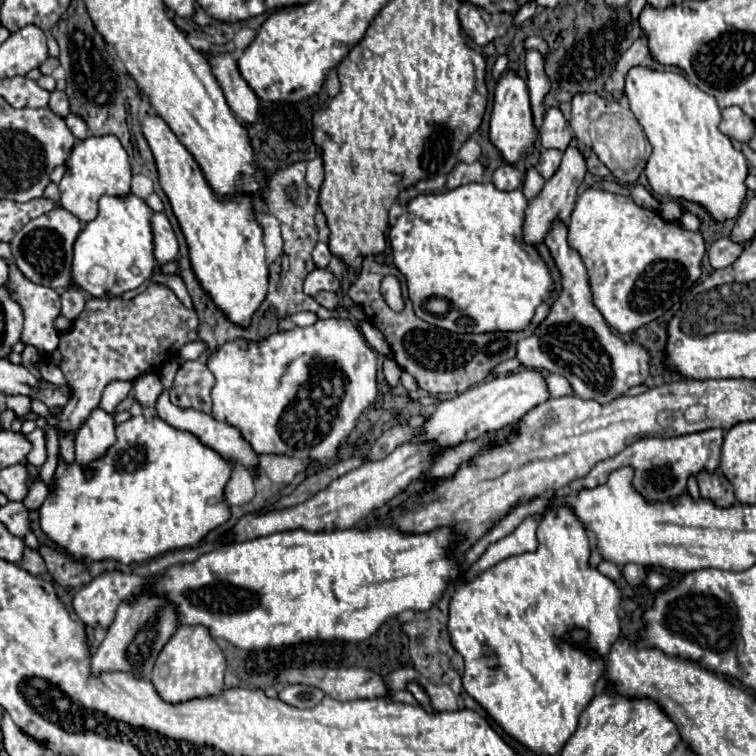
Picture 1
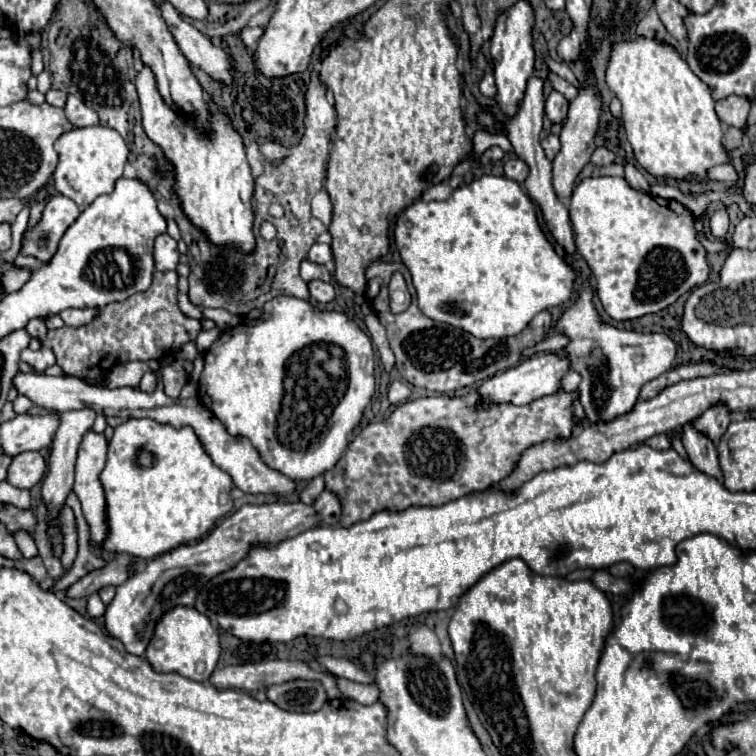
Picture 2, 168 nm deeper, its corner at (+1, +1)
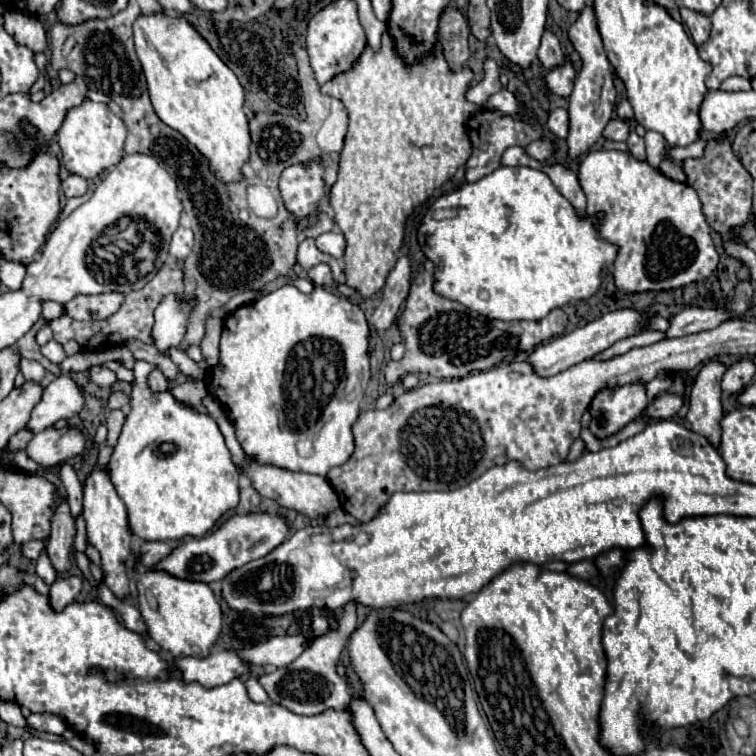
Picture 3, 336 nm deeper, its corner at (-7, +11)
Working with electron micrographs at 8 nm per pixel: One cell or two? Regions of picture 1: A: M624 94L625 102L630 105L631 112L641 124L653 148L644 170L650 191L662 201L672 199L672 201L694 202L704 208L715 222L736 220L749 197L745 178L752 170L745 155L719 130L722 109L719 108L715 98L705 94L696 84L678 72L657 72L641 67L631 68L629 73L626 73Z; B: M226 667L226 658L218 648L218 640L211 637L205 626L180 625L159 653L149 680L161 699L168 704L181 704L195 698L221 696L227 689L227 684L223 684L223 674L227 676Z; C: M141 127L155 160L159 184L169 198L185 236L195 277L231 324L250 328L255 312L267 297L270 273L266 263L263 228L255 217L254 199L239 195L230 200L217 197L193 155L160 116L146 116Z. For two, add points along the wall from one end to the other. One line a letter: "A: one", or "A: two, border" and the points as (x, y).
A: one
B: one
C: one

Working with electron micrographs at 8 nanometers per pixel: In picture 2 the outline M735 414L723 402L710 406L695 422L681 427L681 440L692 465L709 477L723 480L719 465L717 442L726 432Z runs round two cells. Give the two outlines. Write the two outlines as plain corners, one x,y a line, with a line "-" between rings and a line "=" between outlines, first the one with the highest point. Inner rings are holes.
719,402
710,406
701,417
695,419
694,425
698,431
712,439
712,442
717,443
734,418
735,414
729,411
727,405
=
694,422
685,423
680,430
687,458
692,465
709,477
722,481
723,475
719,465
717,444
698,431

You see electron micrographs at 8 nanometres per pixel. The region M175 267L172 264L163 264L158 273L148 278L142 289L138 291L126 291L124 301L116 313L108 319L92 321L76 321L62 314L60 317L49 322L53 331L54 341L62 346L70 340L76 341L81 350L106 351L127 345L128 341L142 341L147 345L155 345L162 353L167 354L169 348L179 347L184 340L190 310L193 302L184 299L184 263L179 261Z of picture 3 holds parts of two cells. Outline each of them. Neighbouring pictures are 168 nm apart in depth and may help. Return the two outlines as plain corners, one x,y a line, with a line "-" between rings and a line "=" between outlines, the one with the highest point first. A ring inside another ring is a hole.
179,261
175,267
172,264
163,264
158,273
148,278
148,281
142,289
138,291
126,291
124,301
116,313
112,314
108,319
92,320
92,321
76,321
62,314
60,317
49,322
51,331
53,331
54,341
58,341
62,346
69,343
70,340
76,341
80,345
81,350
106,351
106,349
114,349
127,345
128,341
142,341
147,345
154,344
152,331
154,327
154,311
160,302
167,295
174,295
178,300
183,300
185,296
184,285
184,263
=
167,295
154,311
152,338
158,350
167,354
169,348
179,347
184,340
190,310
193,302
178,300
174,295

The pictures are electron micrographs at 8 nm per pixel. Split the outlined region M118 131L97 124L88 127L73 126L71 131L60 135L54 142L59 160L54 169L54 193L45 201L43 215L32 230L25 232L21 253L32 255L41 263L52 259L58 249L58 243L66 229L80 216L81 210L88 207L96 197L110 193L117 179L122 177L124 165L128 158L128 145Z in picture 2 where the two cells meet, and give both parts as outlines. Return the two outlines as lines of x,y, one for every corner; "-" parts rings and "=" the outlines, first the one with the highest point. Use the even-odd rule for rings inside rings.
97,124
88,127
73,126
71,131
60,135
54,142
59,160
54,169
54,193
66,195
74,200
81,209
88,207
96,197
110,193
117,179
122,177
128,158
128,145
118,131
=
53,193
45,201
43,215
32,230
25,232
21,253
32,255
41,263
52,259
66,229
80,216
81,207
66,195

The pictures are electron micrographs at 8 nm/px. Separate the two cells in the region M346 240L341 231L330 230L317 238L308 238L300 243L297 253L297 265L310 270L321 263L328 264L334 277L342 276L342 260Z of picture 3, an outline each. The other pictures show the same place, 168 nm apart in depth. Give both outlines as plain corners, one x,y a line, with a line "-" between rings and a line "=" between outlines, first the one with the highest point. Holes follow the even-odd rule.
330,230
330,232
318,236
315,238
315,245
322,253
326,253
331,257
336,258
336,260
343,260
346,240
341,231
=
308,238
300,243
297,253
297,265
301,265
304,269
310,270
315,265
321,263
328,264
334,277
342,276
344,265
342,261
336,260
326,253
318,250
315,245
315,238

